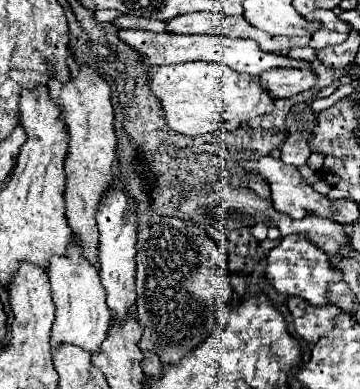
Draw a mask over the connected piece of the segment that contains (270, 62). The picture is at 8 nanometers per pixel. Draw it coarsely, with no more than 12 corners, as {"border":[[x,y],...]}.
{"border":[[119,31],[151,65],[223,63],[259,75],[311,61],[217,35]]}

